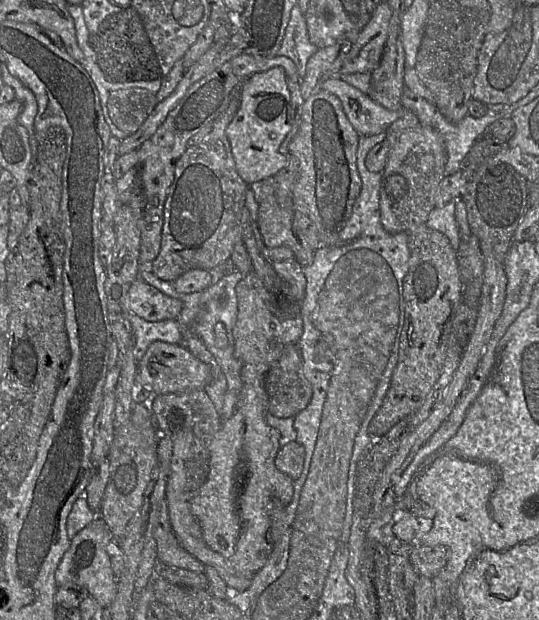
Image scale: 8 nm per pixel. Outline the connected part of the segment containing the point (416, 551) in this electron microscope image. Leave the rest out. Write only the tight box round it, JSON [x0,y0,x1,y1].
[410,544,449,579]

